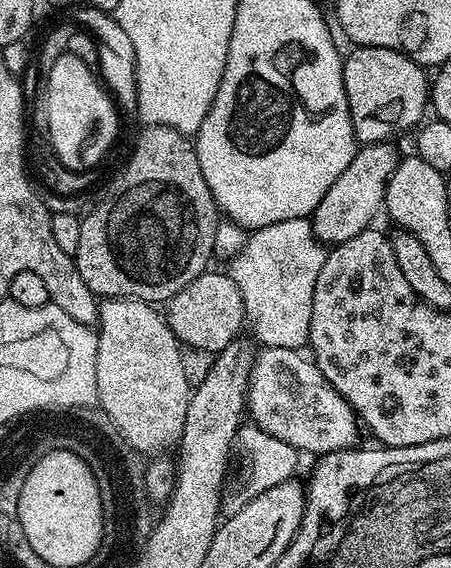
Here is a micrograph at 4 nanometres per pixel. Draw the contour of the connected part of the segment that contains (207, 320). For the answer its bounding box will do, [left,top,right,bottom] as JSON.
[166,272,245,356]

